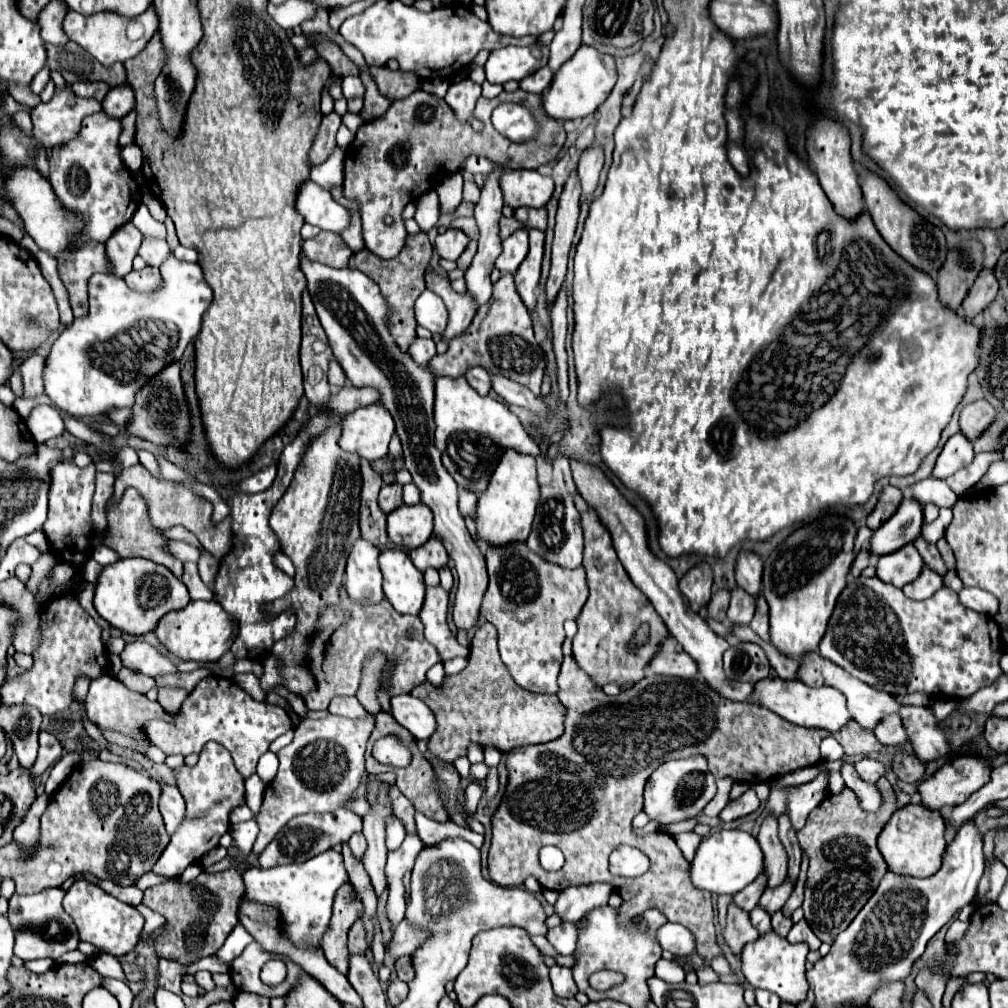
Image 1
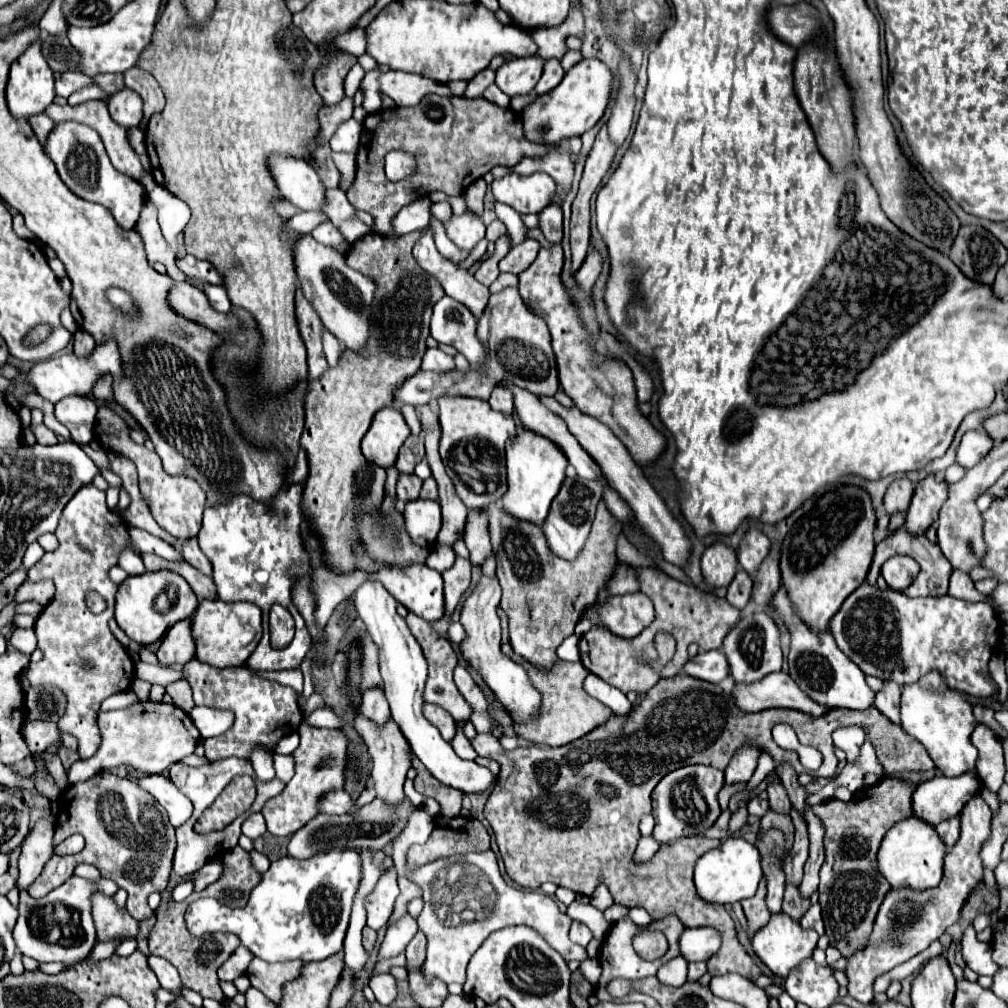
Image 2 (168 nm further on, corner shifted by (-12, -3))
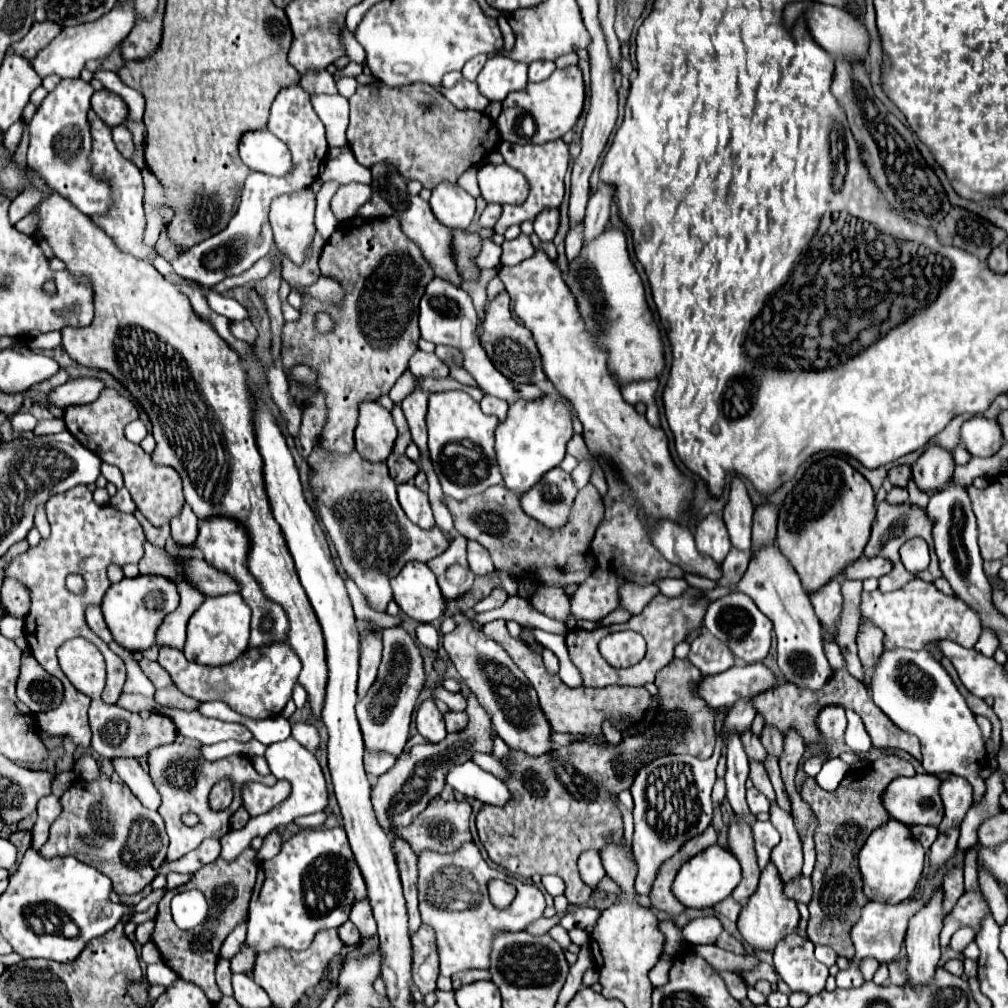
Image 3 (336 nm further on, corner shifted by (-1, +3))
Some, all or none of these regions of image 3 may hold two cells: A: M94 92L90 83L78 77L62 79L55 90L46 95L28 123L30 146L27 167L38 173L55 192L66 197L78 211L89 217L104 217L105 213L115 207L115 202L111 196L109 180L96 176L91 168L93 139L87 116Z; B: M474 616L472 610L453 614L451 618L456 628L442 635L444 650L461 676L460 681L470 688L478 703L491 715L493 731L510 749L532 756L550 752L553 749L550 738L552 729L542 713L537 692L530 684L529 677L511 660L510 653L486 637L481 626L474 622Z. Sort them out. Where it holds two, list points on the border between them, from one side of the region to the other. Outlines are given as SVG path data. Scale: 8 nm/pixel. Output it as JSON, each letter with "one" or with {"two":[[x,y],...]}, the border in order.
{"A":"one","B":"one"}

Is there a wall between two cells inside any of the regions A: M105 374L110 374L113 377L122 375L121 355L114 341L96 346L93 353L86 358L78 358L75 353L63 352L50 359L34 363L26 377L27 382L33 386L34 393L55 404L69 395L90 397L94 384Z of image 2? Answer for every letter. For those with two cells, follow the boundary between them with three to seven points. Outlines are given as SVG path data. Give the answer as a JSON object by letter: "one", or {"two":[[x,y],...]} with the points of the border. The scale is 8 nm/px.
{"A":"one"}

